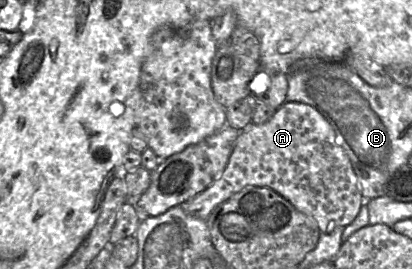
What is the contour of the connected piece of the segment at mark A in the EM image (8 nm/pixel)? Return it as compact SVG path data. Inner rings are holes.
M287 100L266 123L252 123L241 130L222 175L203 192L180 206L188 214L207 220L218 205L247 186L271 188L299 211L314 218L322 233L331 233L337 227L346 227L355 220L362 205L366 204L351 161L339 145L329 122L314 107Z

